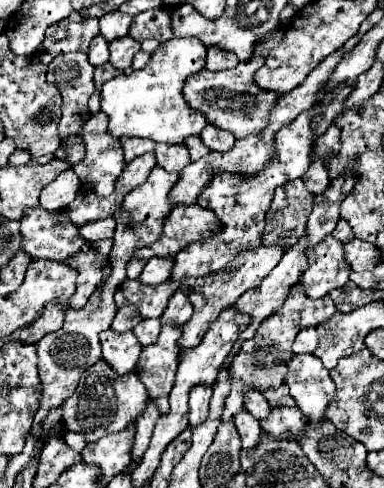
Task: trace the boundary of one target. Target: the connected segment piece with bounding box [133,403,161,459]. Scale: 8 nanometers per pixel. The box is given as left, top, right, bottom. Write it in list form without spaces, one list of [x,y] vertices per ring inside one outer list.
[[[147,403],[147,409],[139,415],[139,421],[135,421],[137,425],[137,435],[135,435],[135,445],[133,445],[133,459],[143,457],[143,453],[147,451],[147,445],[151,441],[153,435],[153,427],[159,419],[159,409],[155,409],[155,405]]]

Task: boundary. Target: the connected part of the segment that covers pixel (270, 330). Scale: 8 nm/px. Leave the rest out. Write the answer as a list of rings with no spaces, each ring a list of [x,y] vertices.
[[[291,287],[281,309],[273,317],[269,317],[267,321],[261,323],[255,337],[251,341],[245,341],[241,347],[241,353],[233,359],[231,369],[229,369],[233,389],[225,401],[225,411],[223,411],[221,421],[233,421],[235,413],[239,413],[243,409],[243,391],[247,391],[251,385],[255,385],[255,389],[259,389],[259,391],[281,385],[283,377],[287,375],[287,363],[293,357],[291,345],[293,345],[299,329],[301,327],[315,327],[315,325],[327,321],[335,311],[337,311],[335,303],[331,301],[329,295],[325,295],[321,299],[309,299],[303,289]]]

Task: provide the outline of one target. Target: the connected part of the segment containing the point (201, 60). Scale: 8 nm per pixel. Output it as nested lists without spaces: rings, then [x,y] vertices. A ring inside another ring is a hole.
[[[173,37],[165,43],[161,43],[145,69],[133,71],[129,75],[119,75],[101,87],[101,111],[109,117],[107,133],[111,133],[113,137],[123,137],[123,135],[143,137],[143,139],[151,139],[157,143],[169,143],[169,145],[183,143],[185,137],[189,137],[189,135],[199,135],[203,131],[203,127],[207,125],[207,119],[205,119],[205,115],[195,113],[185,103],[183,81],[189,75],[201,71],[203,67],[205,67],[205,45],[199,39],[195,39],[195,37]]]

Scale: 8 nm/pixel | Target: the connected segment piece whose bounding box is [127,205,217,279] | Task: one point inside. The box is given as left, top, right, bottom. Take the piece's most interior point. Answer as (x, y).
(186, 223)

